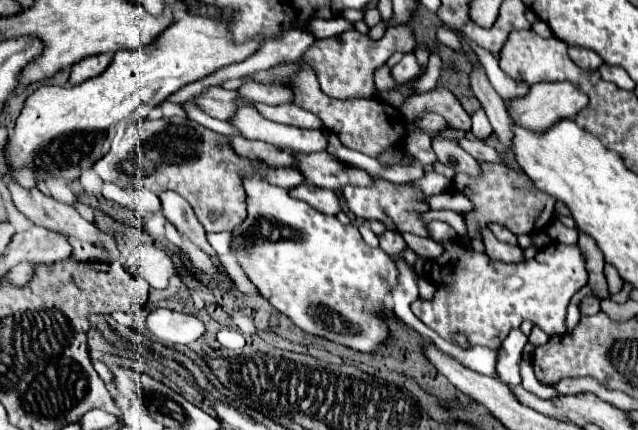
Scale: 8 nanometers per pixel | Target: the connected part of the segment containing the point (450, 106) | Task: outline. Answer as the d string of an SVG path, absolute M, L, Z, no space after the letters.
M434 88L426 94L412 94L400 106L402 116L410 122L414 116L422 116L422 112L436 112L442 114L448 128L456 130L470 130L470 114L462 108L460 100L448 88Z

